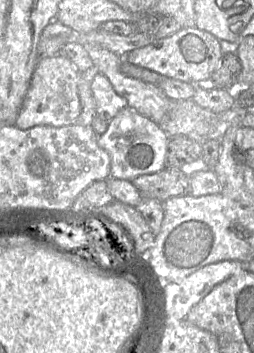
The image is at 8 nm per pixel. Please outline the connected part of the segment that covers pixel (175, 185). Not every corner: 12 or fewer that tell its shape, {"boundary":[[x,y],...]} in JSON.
{"boundary":[[165,167],[132,182],[160,202],[190,194],[189,177]]}

